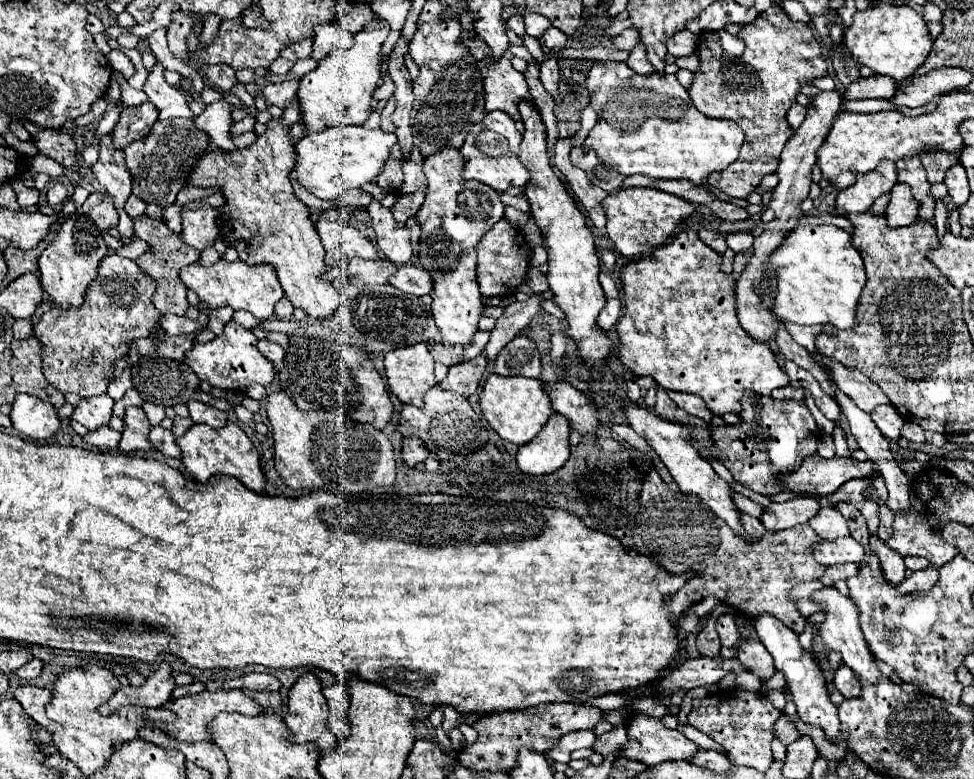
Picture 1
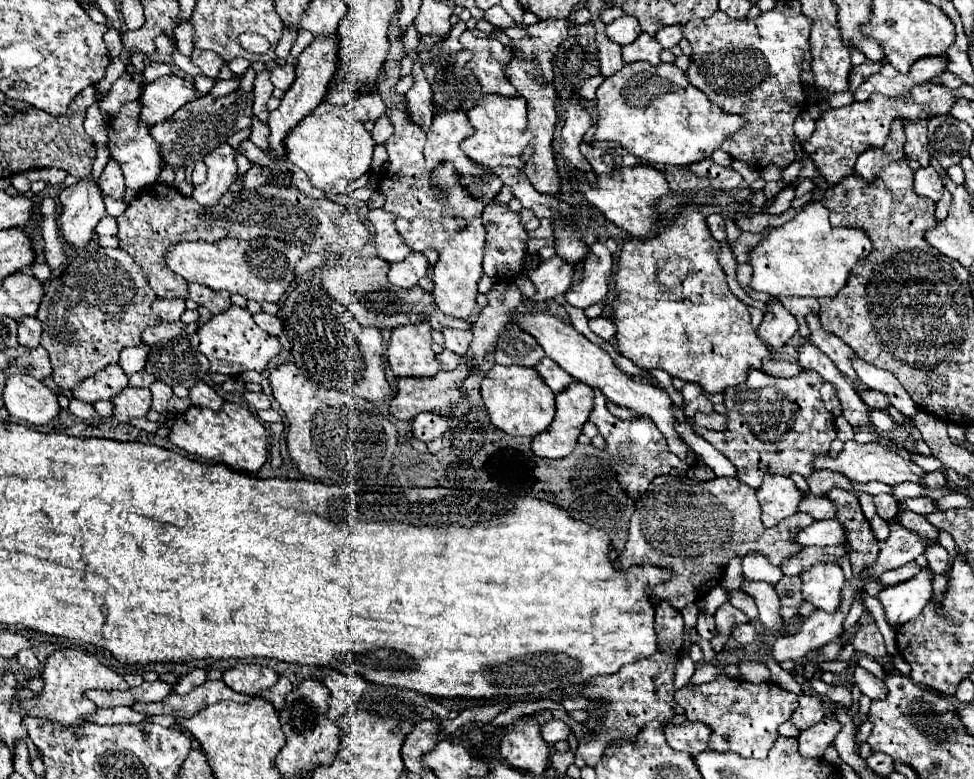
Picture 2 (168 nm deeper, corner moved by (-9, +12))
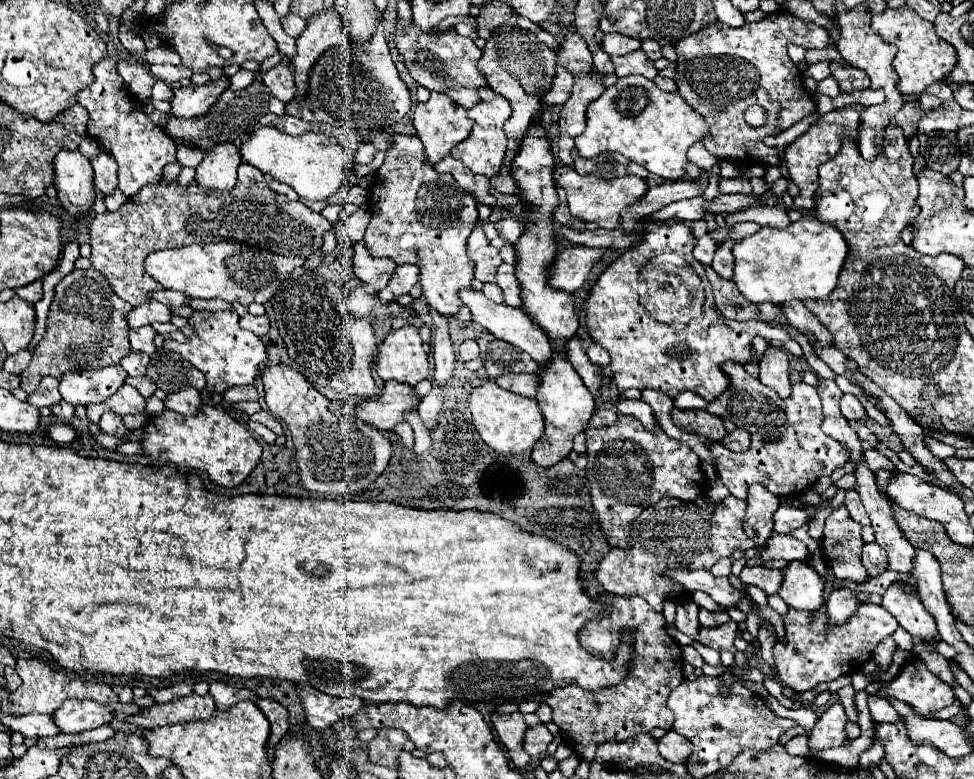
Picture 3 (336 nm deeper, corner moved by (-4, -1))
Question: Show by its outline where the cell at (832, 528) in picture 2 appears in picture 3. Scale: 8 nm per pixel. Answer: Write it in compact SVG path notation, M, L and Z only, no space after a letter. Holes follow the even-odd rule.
M773 533L761 553L763 561L775 561L775 559L783 559L783 561L795 561L795 559L805 559L807 555L807 547L805 543L793 539L791 535L779 535Z

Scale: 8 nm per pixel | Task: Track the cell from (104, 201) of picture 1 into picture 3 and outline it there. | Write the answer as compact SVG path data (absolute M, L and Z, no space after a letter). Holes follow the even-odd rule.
M103 151L91 159L91 165L95 171L95 187L99 187L103 195L113 193L113 189L117 187L117 163L113 155Z

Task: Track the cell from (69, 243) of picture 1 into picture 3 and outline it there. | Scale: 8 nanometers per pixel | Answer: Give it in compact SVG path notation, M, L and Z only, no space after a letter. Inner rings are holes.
M61 151L53 161L57 197L73 217L89 219L89 207L95 201L93 167L79 151Z

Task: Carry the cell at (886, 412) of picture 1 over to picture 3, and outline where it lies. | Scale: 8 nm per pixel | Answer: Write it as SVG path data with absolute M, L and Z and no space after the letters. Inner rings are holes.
M843 395L841 397L841 415L847 419L847 421L859 421L863 417L867 417L863 405L857 401L857 397L853 395Z

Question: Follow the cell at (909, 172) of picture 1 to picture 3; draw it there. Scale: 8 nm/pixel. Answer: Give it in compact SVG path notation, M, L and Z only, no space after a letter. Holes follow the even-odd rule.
M909 99L901 111L893 117L891 125L899 125L905 133L905 137L909 139L915 131L917 131L917 123L919 123L919 117L921 117L921 111L919 111L919 101L917 99Z

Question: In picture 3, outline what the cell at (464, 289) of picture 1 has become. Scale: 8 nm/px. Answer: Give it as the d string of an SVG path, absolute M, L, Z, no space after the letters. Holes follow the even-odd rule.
M393 135L395 147L385 153L385 163L377 169L371 195L369 195L369 209L371 209L371 223L365 231L365 245L371 257L387 257L395 263L415 263L421 269L419 285L423 295L431 307L435 307L441 315L455 315L457 309L463 305L459 299L459 289L469 287L473 281L473 261L467 257L467 237L473 231L475 223L479 221L477 203L473 195L463 191L457 181L449 173L437 173L425 161L425 149L421 149L421 141L411 135Z

